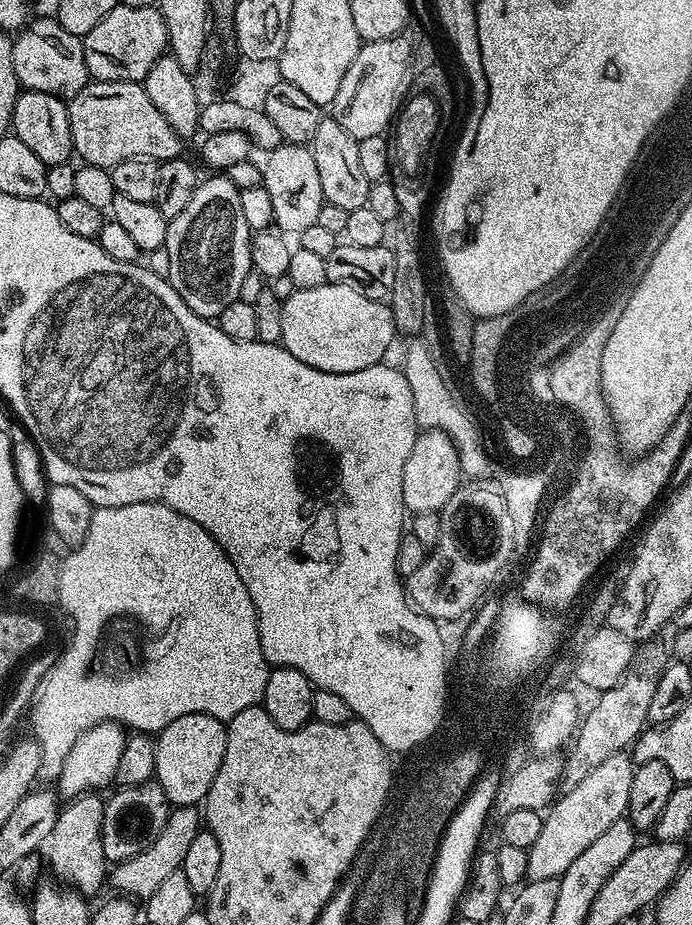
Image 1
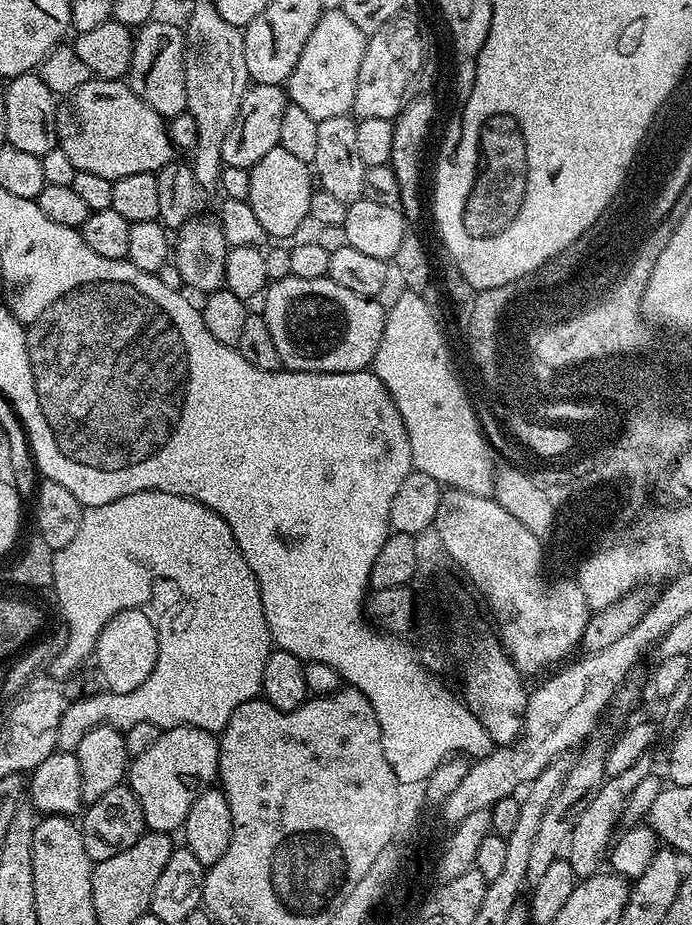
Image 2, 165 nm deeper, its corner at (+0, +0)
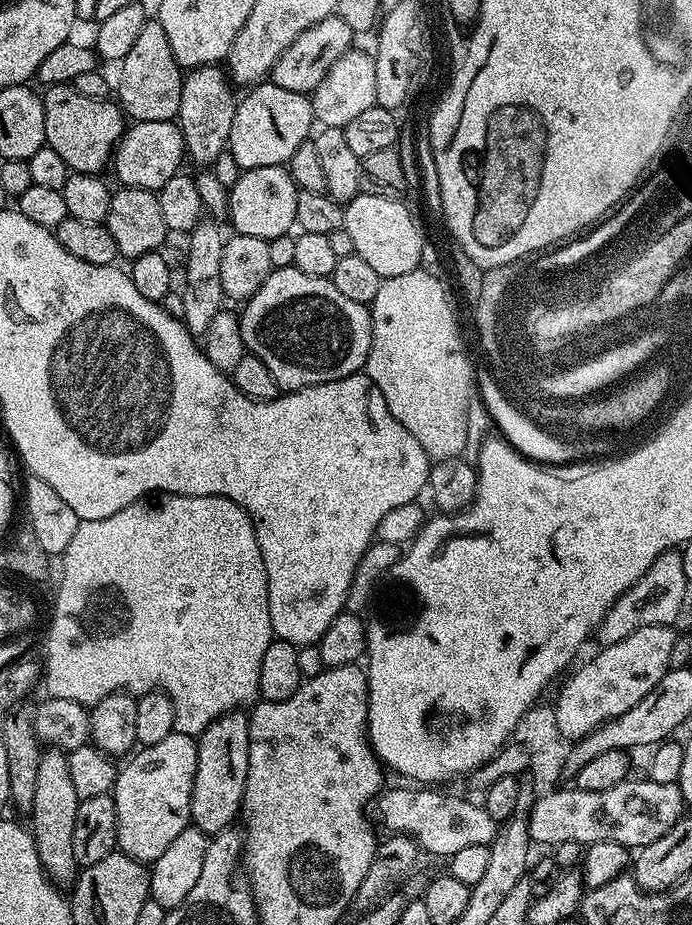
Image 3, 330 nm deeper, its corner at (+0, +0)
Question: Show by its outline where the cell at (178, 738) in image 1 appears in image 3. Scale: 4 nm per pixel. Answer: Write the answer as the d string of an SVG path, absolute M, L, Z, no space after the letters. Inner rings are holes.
M173 730L162 742L154 742L149 748L141 747L128 762L116 774L116 847L135 860L154 862L162 858L182 830L190 827L190 802L198 766L196 740Z

